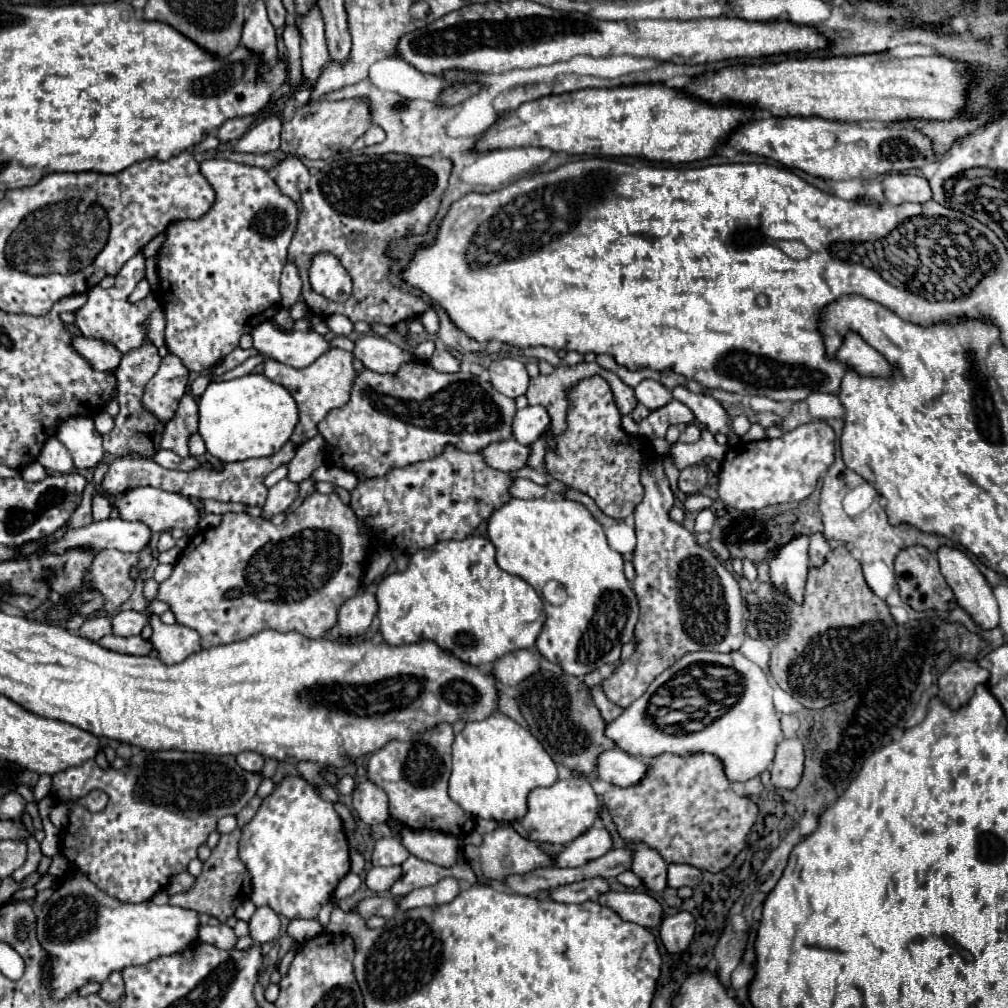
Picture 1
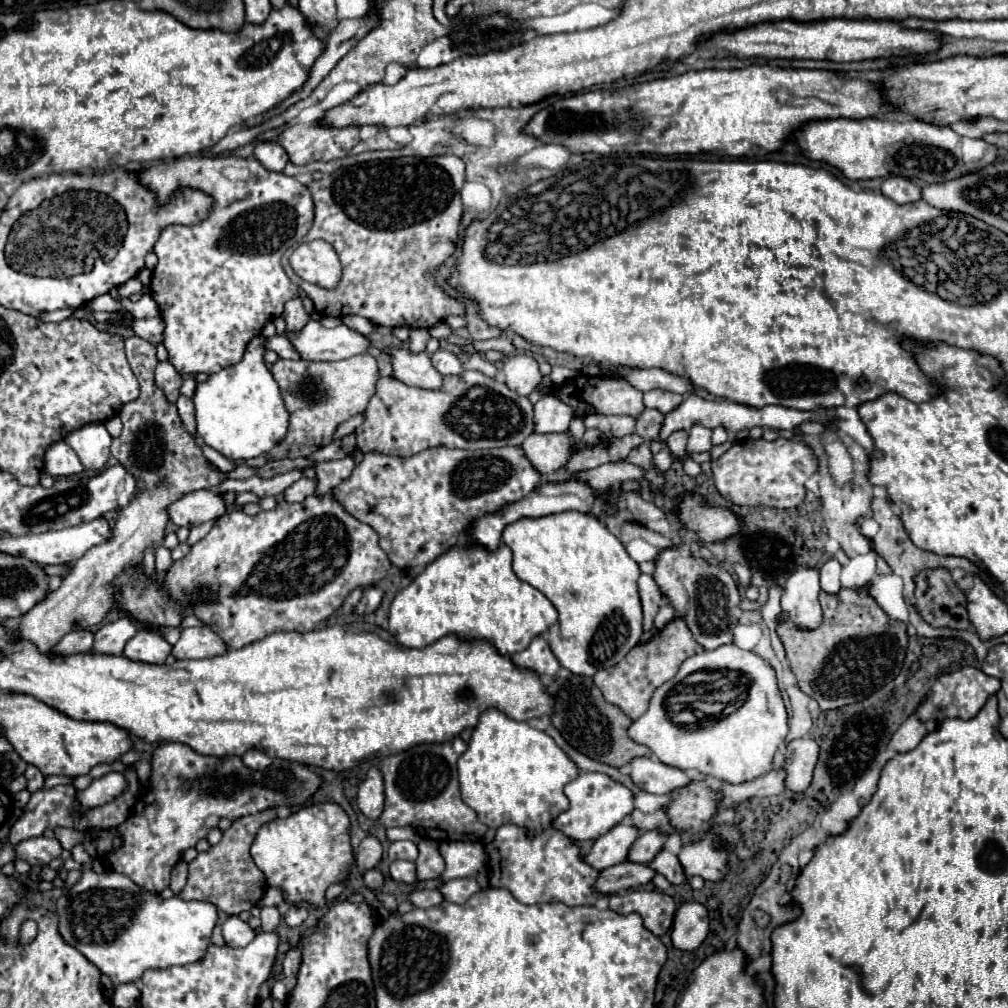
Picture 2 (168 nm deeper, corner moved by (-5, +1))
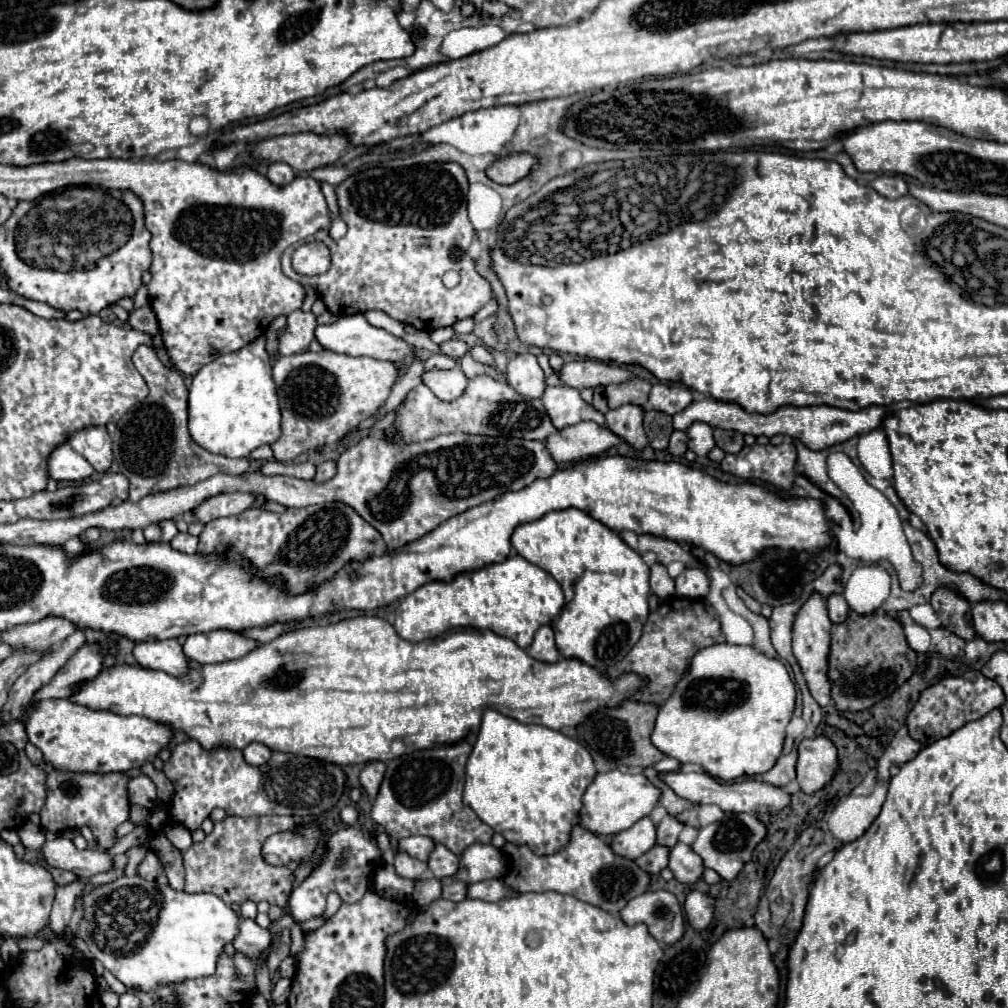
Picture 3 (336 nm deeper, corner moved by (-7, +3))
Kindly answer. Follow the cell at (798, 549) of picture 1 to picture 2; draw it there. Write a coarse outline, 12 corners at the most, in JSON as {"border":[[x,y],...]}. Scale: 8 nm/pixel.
{"border":[[792,570],[782,610],[798,628],[822,620],[818,570]]}

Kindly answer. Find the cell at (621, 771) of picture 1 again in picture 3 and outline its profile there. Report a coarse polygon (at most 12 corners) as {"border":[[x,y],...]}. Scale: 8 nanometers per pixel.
{"border":[[672,772],[662,780],[694,804],[724,812],[766,814],[790,804],[784,788],[716,782],[706,772]]}

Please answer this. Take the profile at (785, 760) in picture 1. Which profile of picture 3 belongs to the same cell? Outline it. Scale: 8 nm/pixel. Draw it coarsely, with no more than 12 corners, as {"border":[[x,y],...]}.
{"border":[[826,736],[798,746],[798,784],[812,794],[838,770],[838,750]]}

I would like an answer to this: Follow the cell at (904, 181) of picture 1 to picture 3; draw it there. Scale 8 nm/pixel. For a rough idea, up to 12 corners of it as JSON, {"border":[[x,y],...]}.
{"border":[[878,176],[870,186],[886,198],[908,194],[900,176]]}

